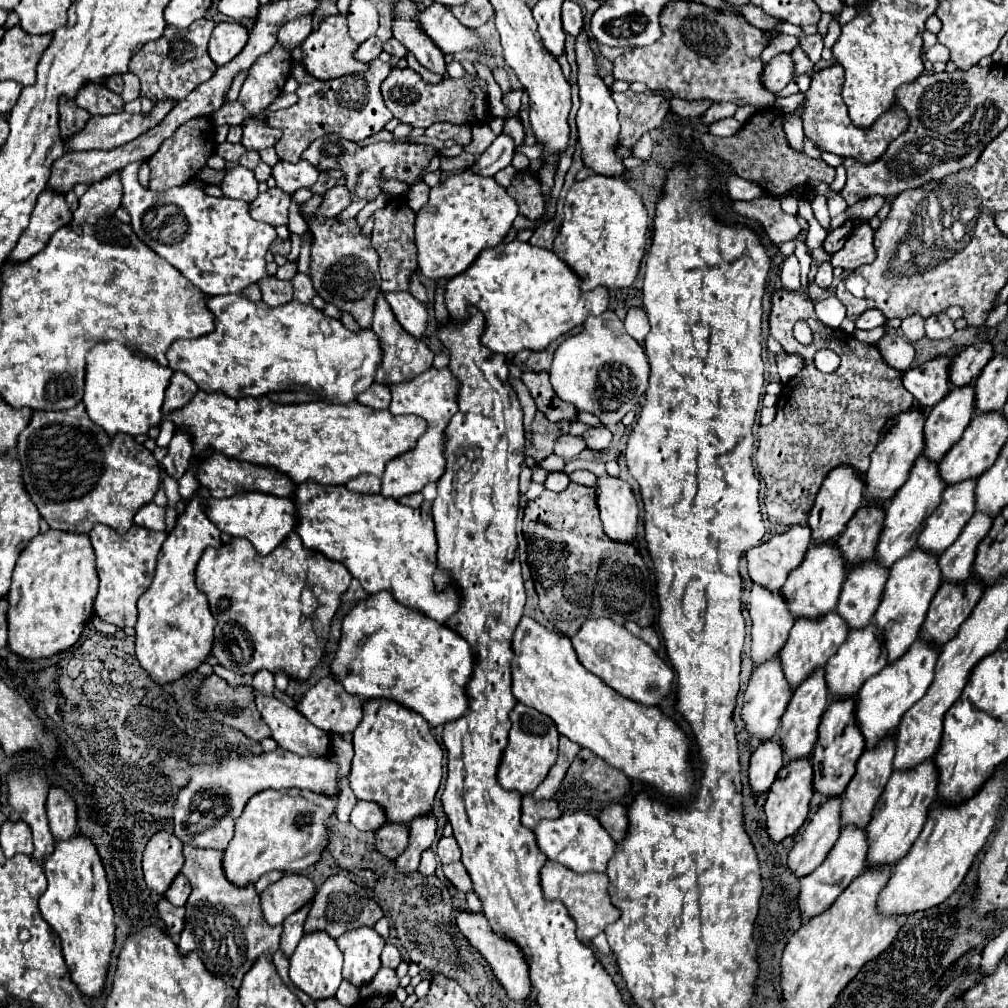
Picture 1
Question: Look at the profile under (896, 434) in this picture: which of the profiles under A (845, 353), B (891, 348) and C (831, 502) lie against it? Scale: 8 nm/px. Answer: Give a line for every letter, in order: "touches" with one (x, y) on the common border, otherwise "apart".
A: touches (880, 437)
B: apart
C: touches (864, 489)

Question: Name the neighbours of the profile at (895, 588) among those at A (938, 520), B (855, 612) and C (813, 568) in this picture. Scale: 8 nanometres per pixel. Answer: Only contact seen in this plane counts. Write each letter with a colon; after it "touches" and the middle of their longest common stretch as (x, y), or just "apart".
A: touches (926, 552)
B: touches (880, 596)
C: apart

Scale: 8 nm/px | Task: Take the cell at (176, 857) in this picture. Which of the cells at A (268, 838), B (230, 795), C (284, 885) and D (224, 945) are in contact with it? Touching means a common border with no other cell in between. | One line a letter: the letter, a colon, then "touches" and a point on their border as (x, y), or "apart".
A: apart
B: touches (176, 836)
C: apart
D: touches (183, 856)

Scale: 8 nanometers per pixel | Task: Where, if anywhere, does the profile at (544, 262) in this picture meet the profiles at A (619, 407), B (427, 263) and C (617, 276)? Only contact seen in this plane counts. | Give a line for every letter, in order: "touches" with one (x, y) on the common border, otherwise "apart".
A: touches (595, 315)
B: touches (474, 260)
C: touches (577, 275)

